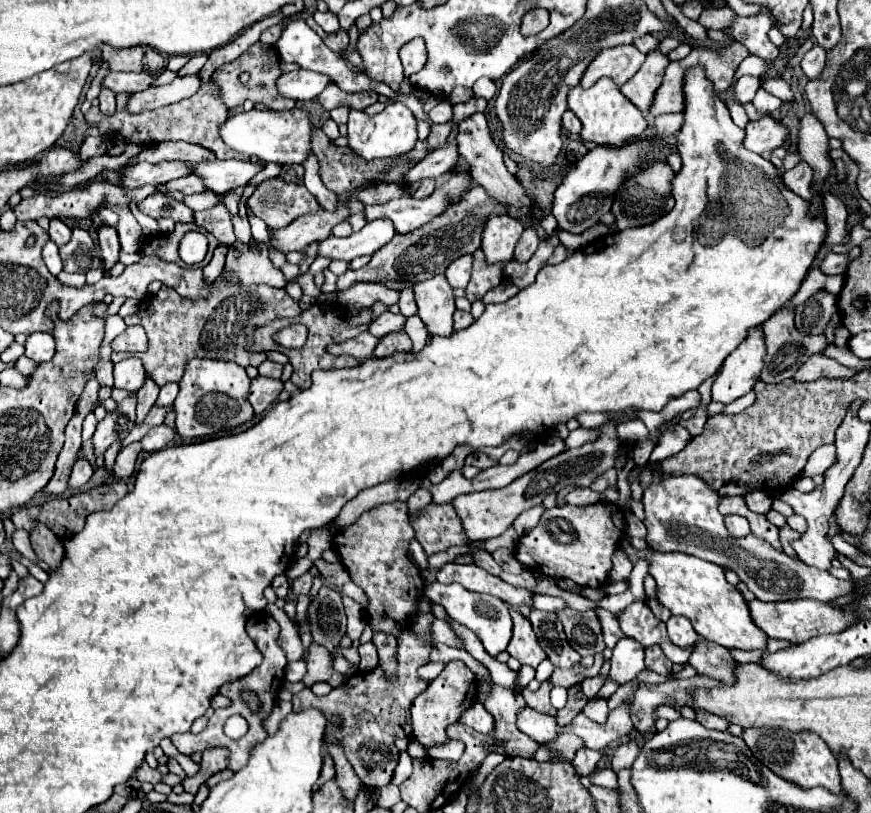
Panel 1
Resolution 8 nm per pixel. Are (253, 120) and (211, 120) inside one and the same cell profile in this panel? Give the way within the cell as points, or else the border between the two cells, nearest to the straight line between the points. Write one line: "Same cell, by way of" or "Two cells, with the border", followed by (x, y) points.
Two cells, with the border (231, 113), (229, 119), (222, 123), (219, 130), (220, 135), (224, 143), (231, 150), (242, 152), (249, 156), (249, 158)

